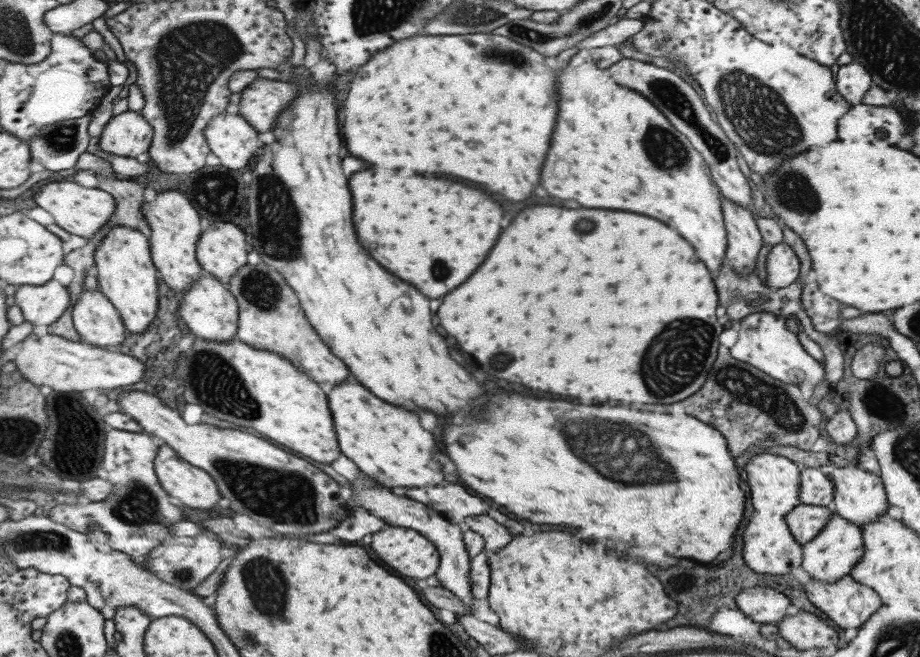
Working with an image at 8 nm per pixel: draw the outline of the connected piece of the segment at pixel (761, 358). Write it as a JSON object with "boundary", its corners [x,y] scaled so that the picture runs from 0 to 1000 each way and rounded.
{"boundary":[[[820,475],[809,481],[803,489],[801,521],[791,534],[793,542],[805,551],[816,554],[818,560],[832,566],[842,578],[866,586],[873,583],[883,589],[897,575],[896,559],[890,549],[884,548],[870,527],[864,507],[853,499],[853,484],[837,475]]]}

